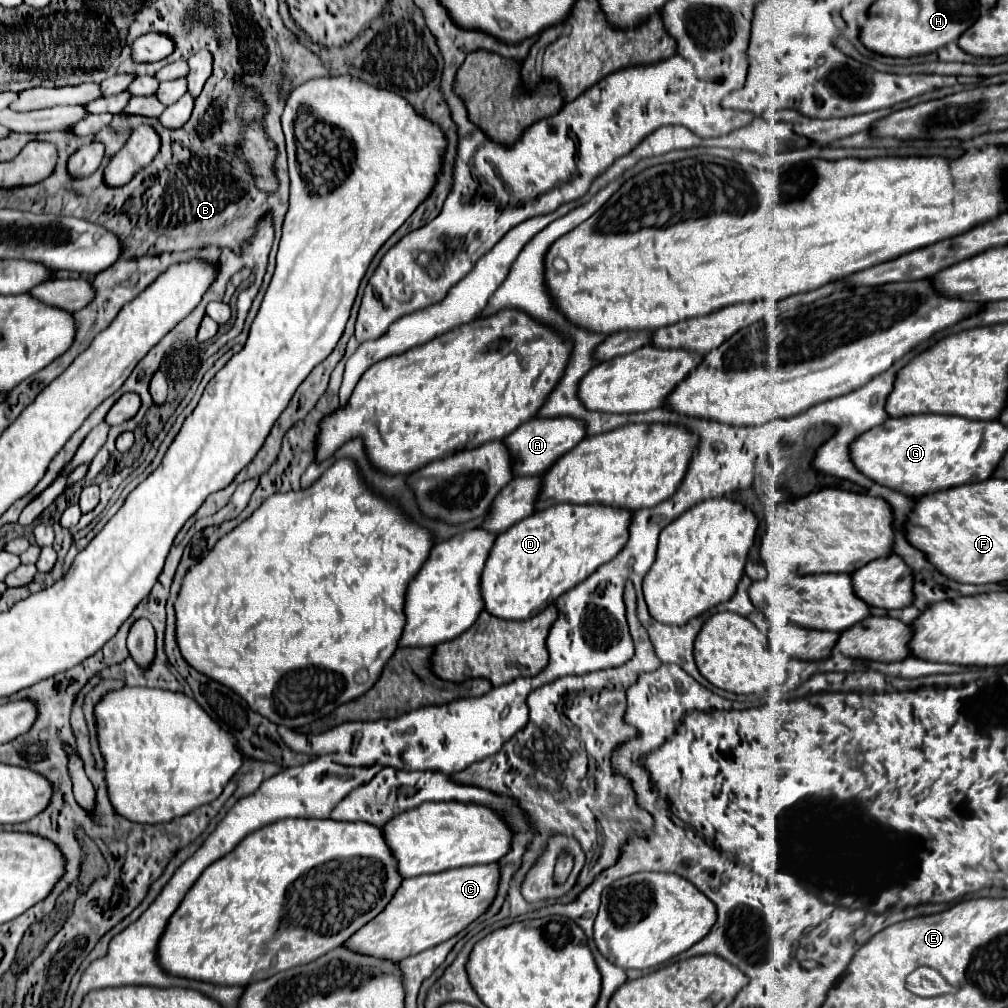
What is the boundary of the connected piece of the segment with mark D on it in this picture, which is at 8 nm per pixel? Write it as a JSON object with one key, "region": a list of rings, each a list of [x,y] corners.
{"region":[[[550,506],[542,512],[534,512],[532,516],[524,518],[522,522],[514,524],[510,530],[496,536],[494,546],[488,554],[486,566],[482,570],[482,600],[484,610],[498,618],[506,620],[526,620],[546,606],[550,606],[558,596],[562,596],[572,586],[580,584],[588,578],[598,566],[610,562],[622,546],[628,542],[628,526],[630,526],[630,512],[616,510],[608,506]]]}

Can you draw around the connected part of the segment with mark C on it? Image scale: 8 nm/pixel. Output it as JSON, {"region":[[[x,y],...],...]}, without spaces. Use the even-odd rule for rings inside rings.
{"region":[[[482,864],[482,866],[464,866],[454,870],[444,870],[438,874],[426,874],[408,878],[402,882],[402,886],[396,890],[394,898],[390,900],[390,906],[374,918],[374,922],[368,922],[358,930],[358,934],[350,936],[350,942],[344,942],[344,946],[350,946],[352,950],[358,950],[360,954],[370,954],[376,958],[392,958],[392,962],[404,960],[412,954],[418,954],[422,950],[428,950],[454,934],[458,934],[462,928],[466,928],[472,920],[476,920],[494,900],[498,888],[498,866],[496,864]]]}

